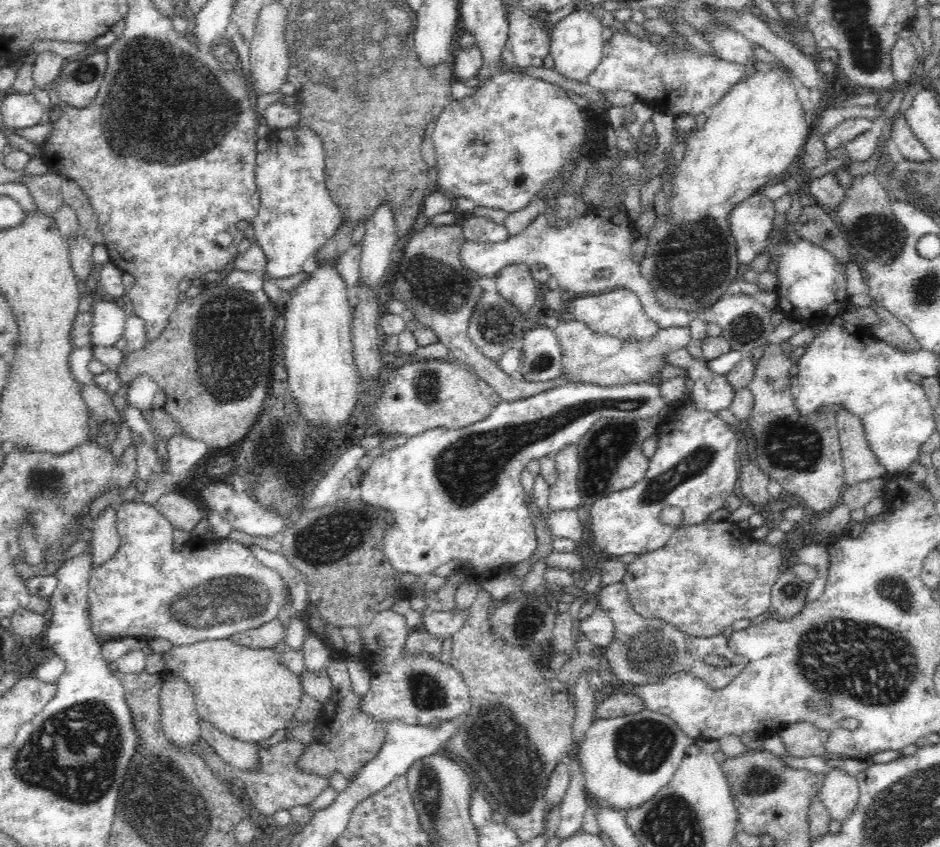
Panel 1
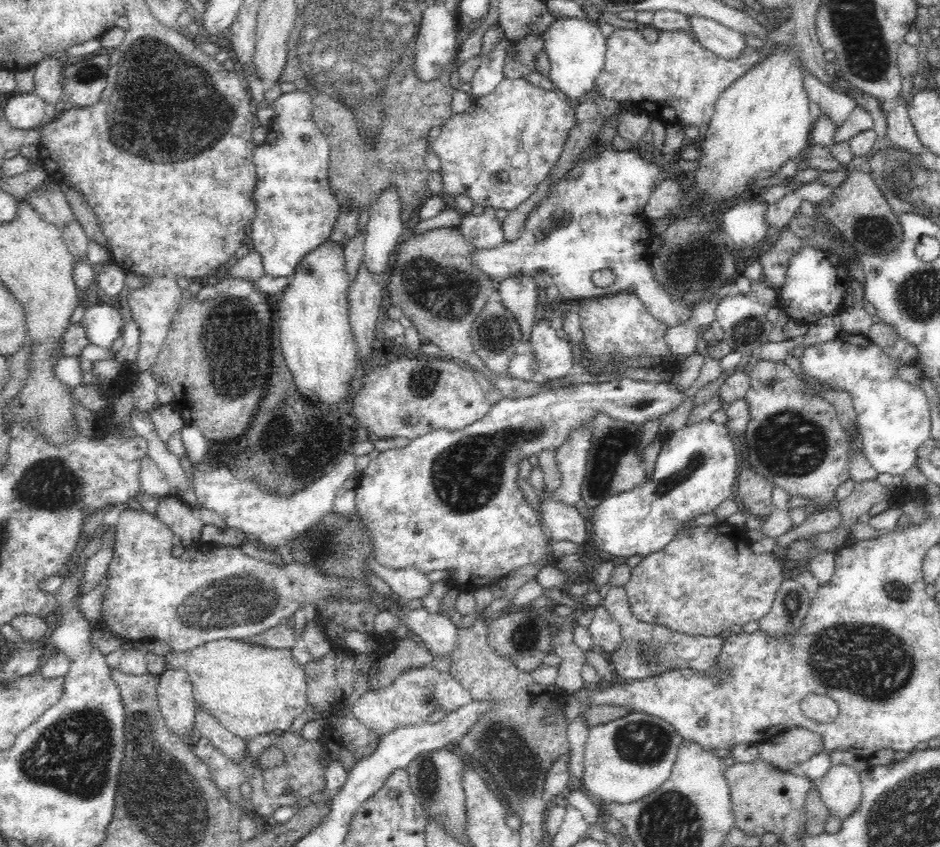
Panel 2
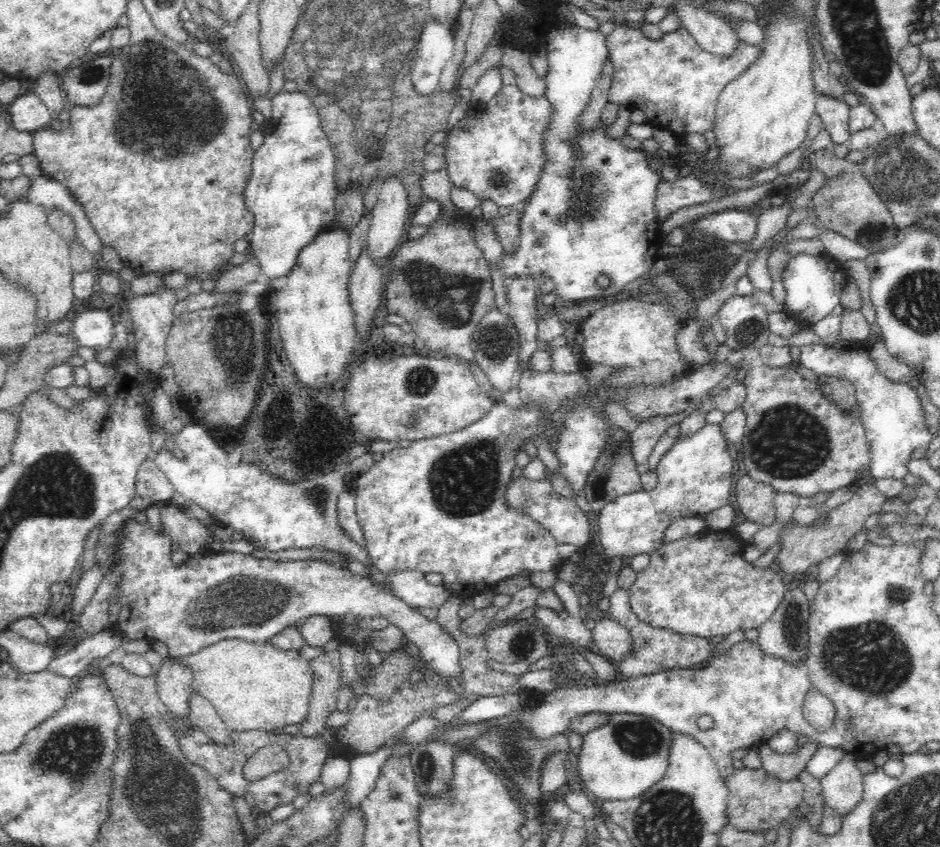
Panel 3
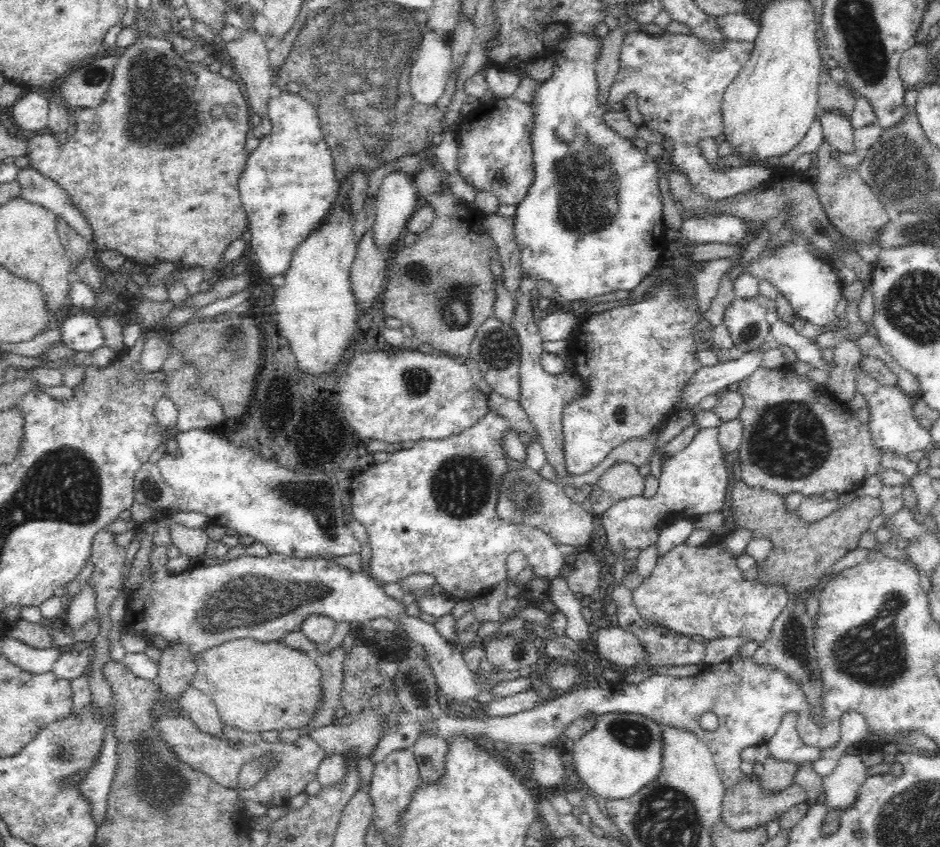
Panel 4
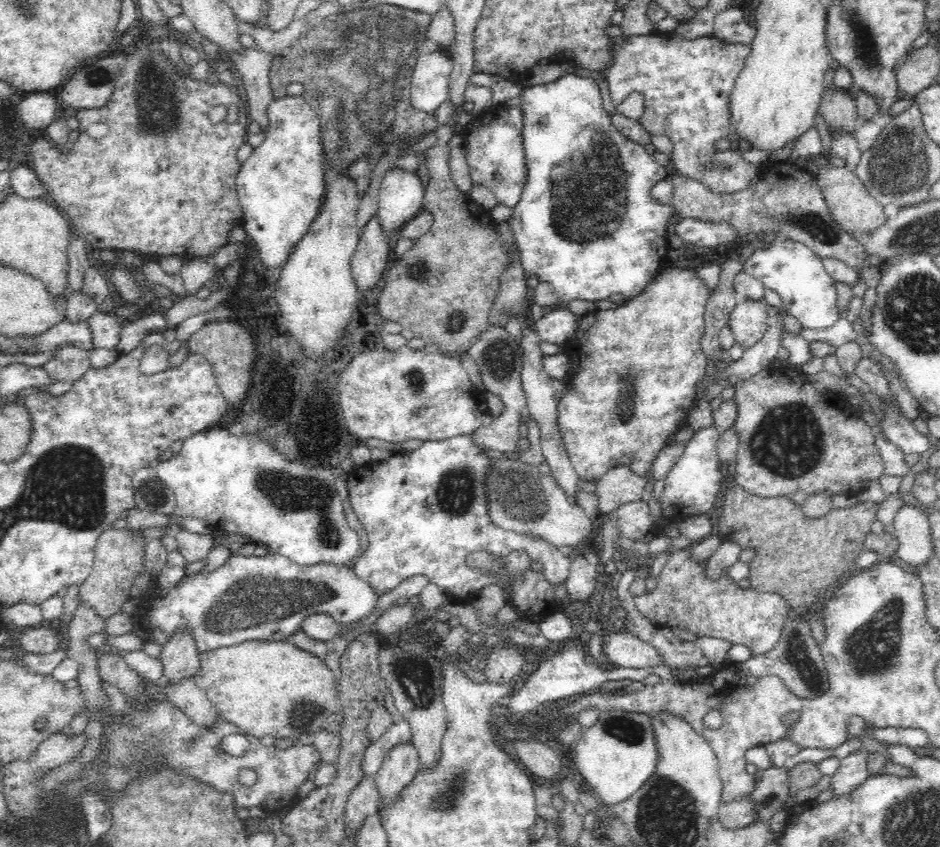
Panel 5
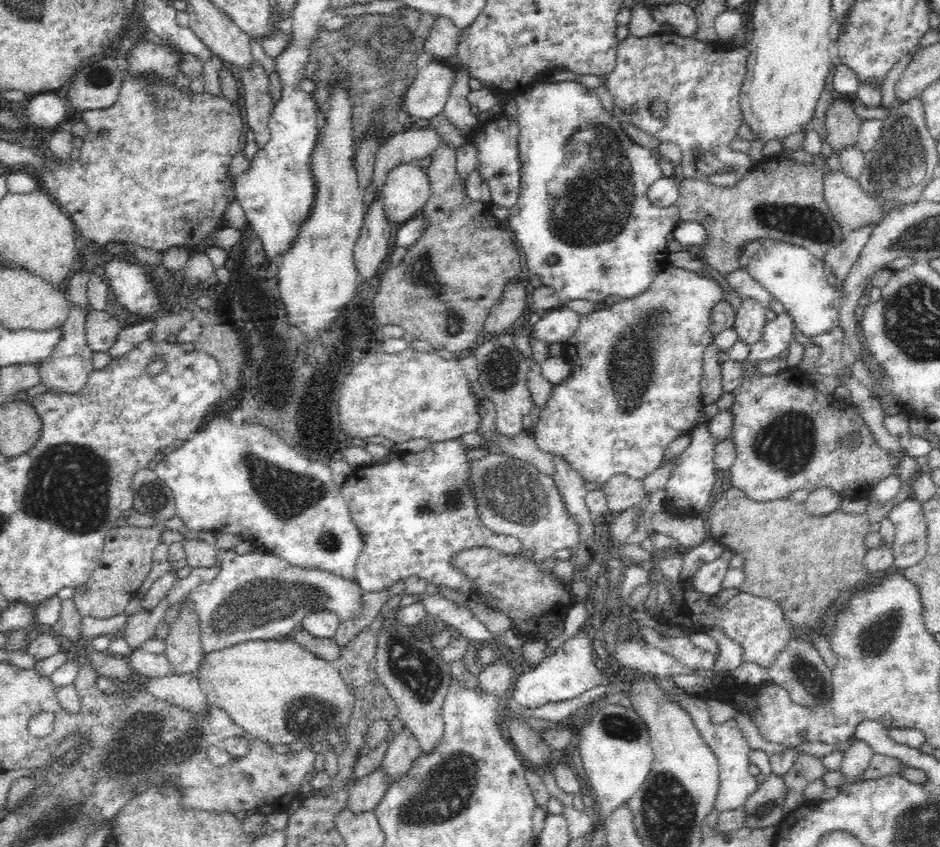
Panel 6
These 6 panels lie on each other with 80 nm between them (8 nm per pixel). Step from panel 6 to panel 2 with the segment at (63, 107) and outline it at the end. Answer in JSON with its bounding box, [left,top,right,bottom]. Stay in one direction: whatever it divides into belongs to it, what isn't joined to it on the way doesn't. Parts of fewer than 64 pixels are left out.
[4,93,48,130]

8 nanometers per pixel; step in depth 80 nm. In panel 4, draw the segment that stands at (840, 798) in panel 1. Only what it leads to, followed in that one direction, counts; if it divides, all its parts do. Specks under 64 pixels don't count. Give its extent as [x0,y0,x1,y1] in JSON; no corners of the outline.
[823,755,868,809]

